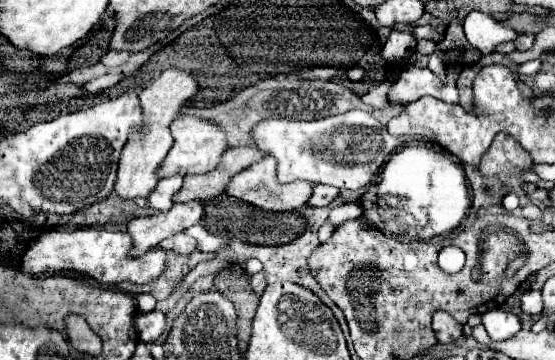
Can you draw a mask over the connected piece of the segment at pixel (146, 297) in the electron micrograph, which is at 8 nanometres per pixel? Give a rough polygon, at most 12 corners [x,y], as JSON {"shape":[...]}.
{"shape":[[137,294],[139,312],[153,312],[157,300],[151,294]]}

